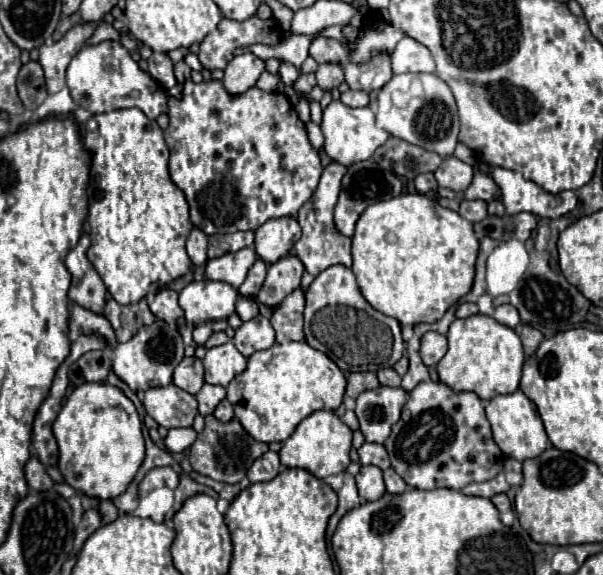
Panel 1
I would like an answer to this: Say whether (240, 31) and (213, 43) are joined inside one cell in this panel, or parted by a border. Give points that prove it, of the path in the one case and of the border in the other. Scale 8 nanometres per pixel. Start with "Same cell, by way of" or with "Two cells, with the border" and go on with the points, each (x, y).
Same cell, by way of (227, 35)

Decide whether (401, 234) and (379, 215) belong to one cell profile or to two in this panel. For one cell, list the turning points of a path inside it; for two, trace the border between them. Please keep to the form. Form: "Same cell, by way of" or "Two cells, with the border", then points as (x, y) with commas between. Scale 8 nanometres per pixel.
Same cell, by way of (408, 224), (391, 209)

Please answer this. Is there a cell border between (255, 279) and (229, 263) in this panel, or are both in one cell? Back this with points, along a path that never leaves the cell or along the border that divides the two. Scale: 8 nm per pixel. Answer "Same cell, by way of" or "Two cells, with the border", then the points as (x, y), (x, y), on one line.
Two cells, with the border (237, 289), (244, 282), (250, 268), (252, 268), (257, 259)

